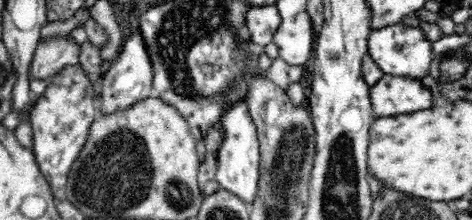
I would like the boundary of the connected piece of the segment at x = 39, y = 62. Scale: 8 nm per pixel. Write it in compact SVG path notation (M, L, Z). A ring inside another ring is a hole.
M67 37L63 40L38 44L31 59L31 65L29 65L29 81L51 80L65 66L78 63L79 51L79 47L68 42Z

